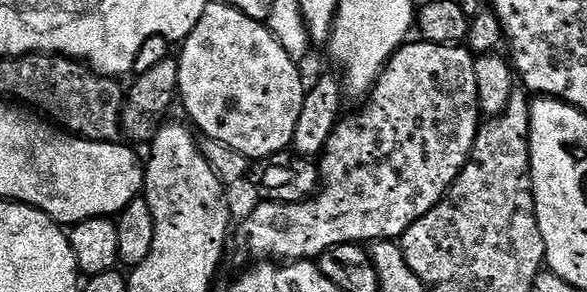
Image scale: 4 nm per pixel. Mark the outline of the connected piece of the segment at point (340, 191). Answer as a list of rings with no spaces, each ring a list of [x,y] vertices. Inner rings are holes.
[[[423,41],[405,42],[403,47],[399,47],[394,54],[388,58],[387,65],[381,69],[379,77],[373,83],[370,94],[367,96],[364,111],[357,115],[341,118],[335,129],[330,133],[330,137],[324,145],[322,154],[318,159],[320,169],[320,182],[322,184],[319,191],[307,199],[304,203],[269,203],[267,201],[257,202],[257,207],[248,215],[248,220],[244,223],[244,235],[248,238],[248,247],[260,261],[316,261],[320,254],[326,249],[354,243],[357,245],[371,245],[377,241],[396,241],[414,225],[430,209],[434,209],[448,193],[448,188],[452,182],[460,175],[460,170],[468,163],[468,157],[472,153],[472,146],[476,140],[476,133],[480,130],[482,122],[482,112],[478,101],[478,81],[474,77],[474,65],[476,55],[467,46],[453,45],[450,43],[427,43]]]

